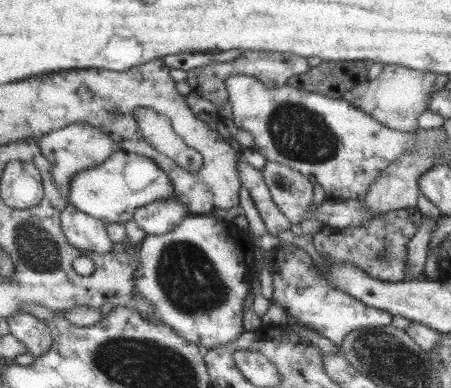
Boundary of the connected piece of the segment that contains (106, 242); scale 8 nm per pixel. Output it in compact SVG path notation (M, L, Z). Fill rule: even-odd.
M72 202L64 211L63 227L68 240L82 251L106 255L114 250L115 240L110 236L108 222L80 210Z

